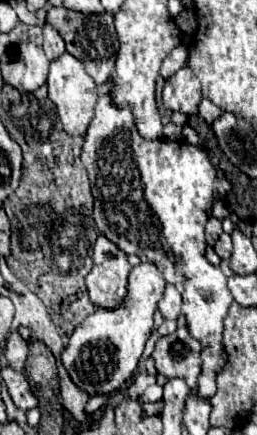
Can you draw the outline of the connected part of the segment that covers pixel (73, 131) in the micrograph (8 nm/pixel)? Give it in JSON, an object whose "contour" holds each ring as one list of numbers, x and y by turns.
{"contour":[[65,52,61,58,51,62,47,84,49,84,49,100,57,106,57,114,61,118,63,130,69,136,85,136,97,104,97,86,93,78,85,72,83,64,77,58,73,58,69,52]]}

